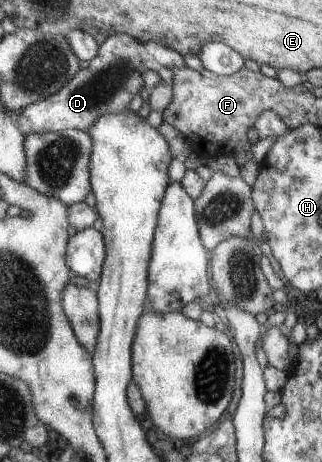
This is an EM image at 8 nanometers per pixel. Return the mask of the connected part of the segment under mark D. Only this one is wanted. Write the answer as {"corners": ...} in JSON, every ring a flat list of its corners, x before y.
{"corners":[[121,33,108,36,87,69,80,69,55,94,17,112,19,129,25,135,59,132,68,128,87,132,100,116,118,112,130,105,133,95,144,87,141,71,151,69,158,73,161,67,173,71,184,66,183,56,159,43,143,42]]}

